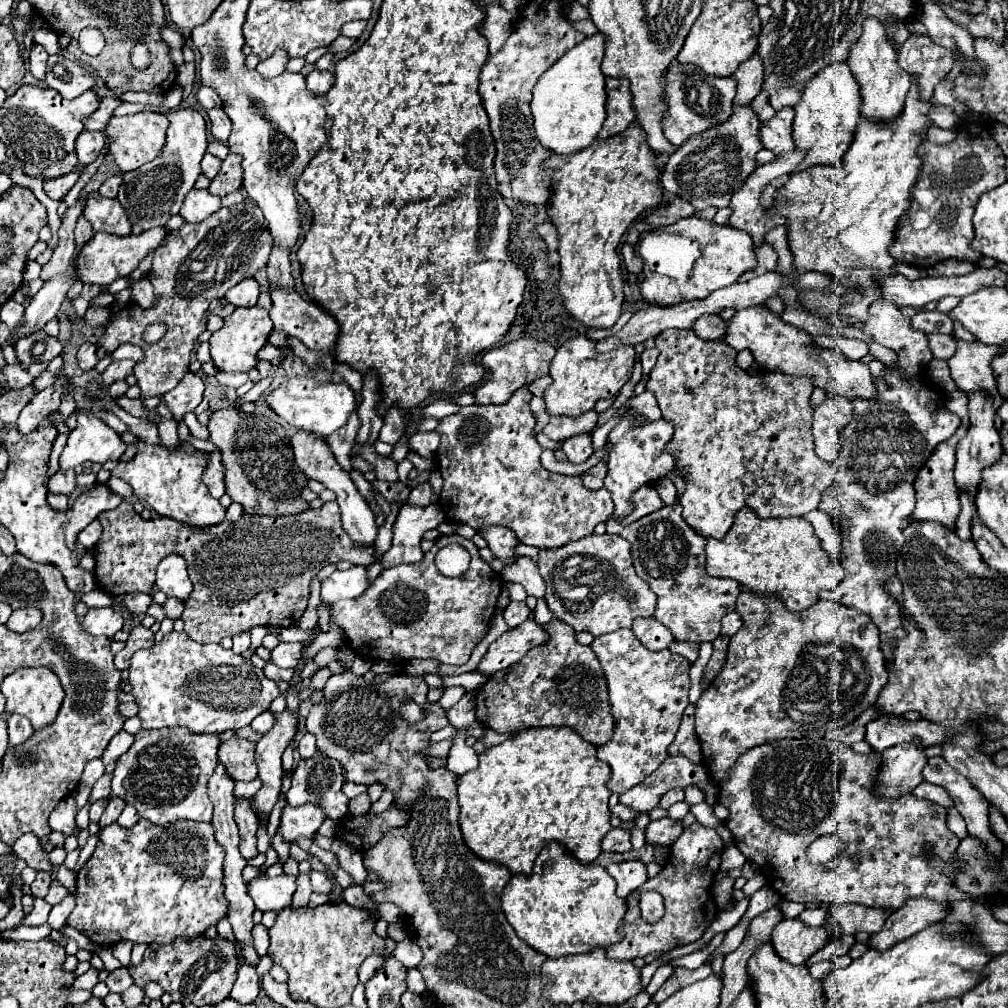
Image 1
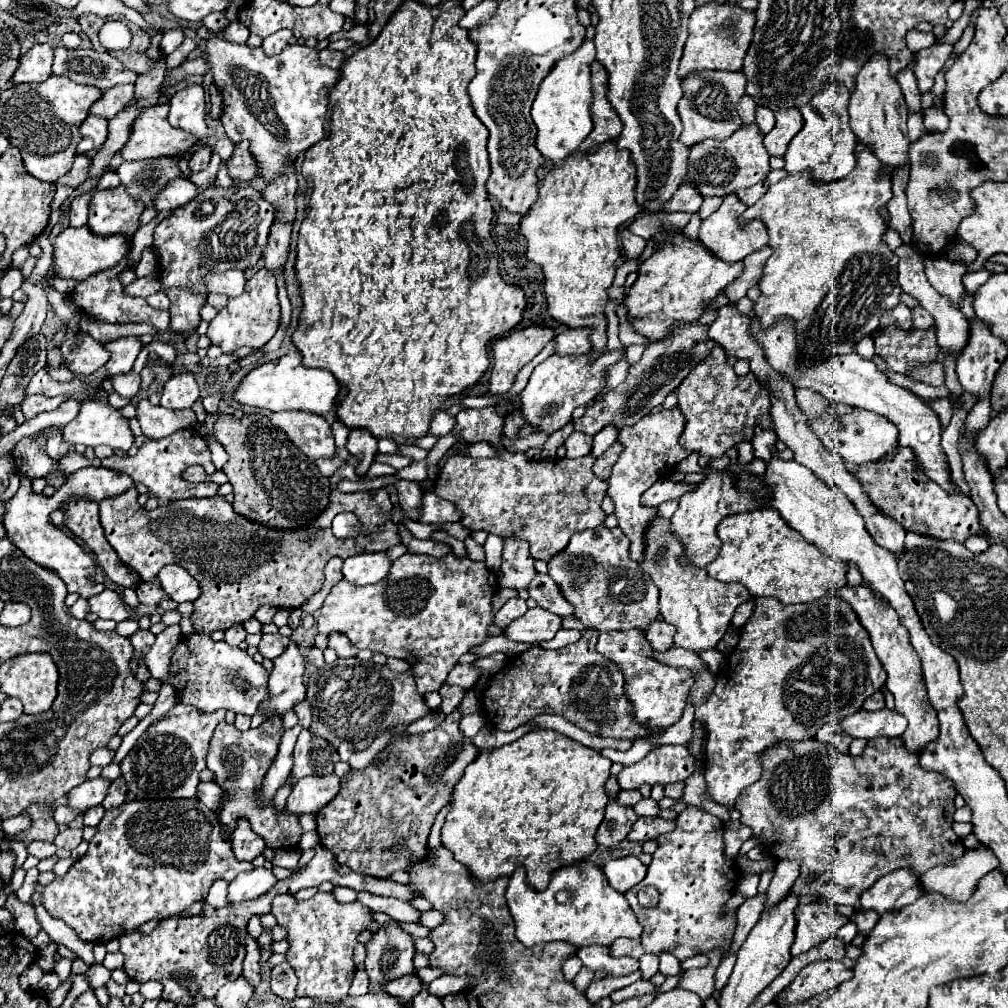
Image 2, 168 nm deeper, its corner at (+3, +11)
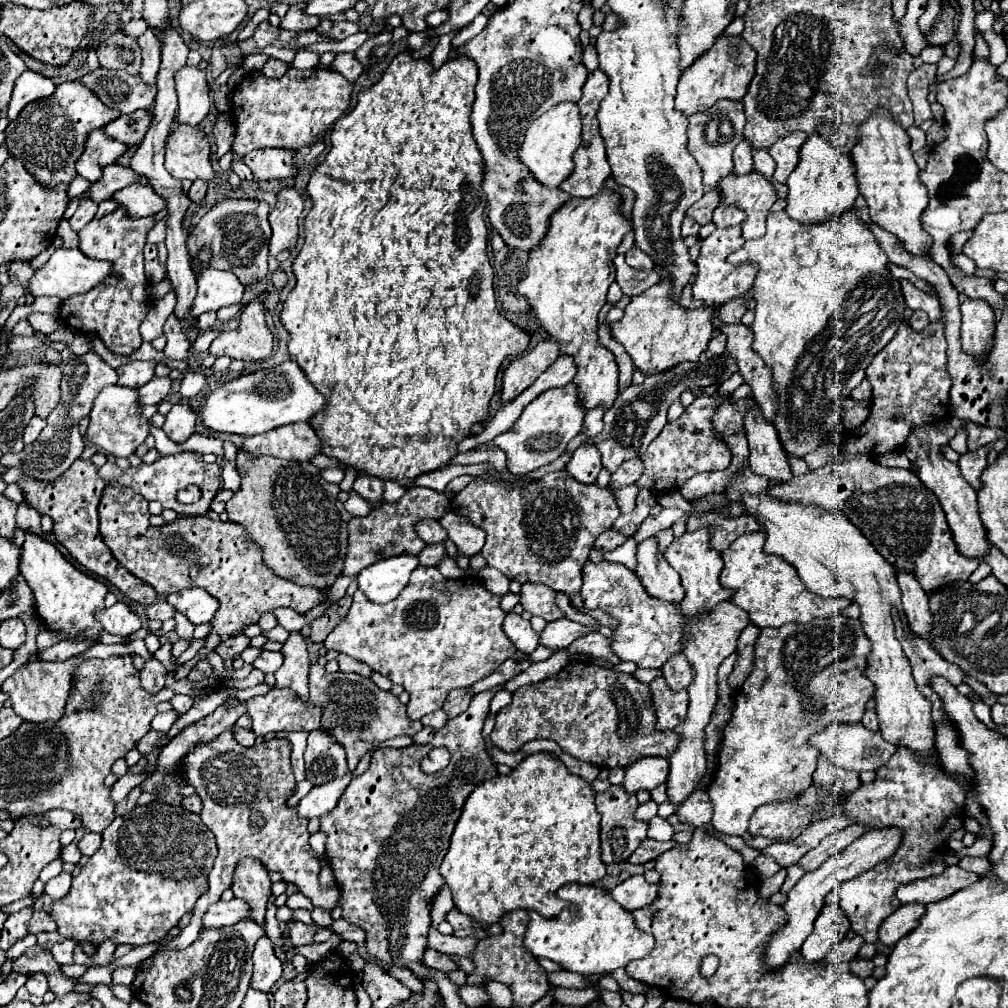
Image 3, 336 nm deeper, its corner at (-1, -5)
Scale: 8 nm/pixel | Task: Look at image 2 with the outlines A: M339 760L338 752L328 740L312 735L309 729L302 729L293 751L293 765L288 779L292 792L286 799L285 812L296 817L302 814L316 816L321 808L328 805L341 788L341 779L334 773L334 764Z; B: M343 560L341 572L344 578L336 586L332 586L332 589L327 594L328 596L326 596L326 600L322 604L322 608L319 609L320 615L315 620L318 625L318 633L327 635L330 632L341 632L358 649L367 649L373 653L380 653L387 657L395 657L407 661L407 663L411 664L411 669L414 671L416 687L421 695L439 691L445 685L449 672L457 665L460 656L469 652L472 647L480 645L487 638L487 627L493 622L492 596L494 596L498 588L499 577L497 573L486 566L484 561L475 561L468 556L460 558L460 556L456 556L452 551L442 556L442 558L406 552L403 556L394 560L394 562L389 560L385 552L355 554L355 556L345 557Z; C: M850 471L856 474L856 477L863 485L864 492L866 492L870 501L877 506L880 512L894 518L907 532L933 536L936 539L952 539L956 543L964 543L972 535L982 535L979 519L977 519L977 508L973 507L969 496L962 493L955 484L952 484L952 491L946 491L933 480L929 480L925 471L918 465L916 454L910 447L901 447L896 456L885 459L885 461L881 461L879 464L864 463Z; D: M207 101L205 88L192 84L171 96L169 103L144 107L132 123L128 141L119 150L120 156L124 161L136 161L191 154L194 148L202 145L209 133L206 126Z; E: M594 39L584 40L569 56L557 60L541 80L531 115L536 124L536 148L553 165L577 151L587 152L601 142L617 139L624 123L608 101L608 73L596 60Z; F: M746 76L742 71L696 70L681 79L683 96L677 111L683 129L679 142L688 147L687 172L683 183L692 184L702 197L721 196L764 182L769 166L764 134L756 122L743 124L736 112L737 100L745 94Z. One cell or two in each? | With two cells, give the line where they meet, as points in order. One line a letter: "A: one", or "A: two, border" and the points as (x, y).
A: two, border (334, 774), (306, 776), (300, 778), (292, 786)
B: two, border (391, 562), (387, 574), (382, 579), (376, 580), (373, 583), (358, 585), (342, 579)
C: one
D: two, border (169, 103), (166, 119), (175, 127), (189, 132), (196, 140), (195, 147)
E: two, border (595, 59), (590, 64), (592, 89), (590, 111), (594, 126), (579, 144), (579, 150)
F: two, border (742, 122), (729, 136), (723, 139), (705, 138), (688, 147)

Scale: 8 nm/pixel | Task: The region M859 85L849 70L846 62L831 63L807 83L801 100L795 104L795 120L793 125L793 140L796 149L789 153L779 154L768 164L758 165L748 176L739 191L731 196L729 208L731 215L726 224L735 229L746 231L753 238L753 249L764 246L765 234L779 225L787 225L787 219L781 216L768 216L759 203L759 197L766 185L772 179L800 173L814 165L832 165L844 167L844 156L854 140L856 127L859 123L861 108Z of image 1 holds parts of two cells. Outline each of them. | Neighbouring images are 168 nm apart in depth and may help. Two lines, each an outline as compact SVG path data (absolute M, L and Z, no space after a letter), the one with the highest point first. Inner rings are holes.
M846 62L831 63L815 74L794 107L793 140L804 156L792 174L814 165L844 167L844 156L852 145L859 123L861 103L859 85Z
M797 149L790 151L789 153L779 154L776 159L768 164L758 165L755 171L752 171L751 175L748 176L739 191L731 196L731 201L729 202L729 208L731 208L731 215L726 221L726 224L735 229L746 231L748 235L753 238L753 249L757 250L758 247L764 246L765 244L765 234L771 231L774 227L779 225L787 225L787 219L781 216L768 216L766 215L766 210L759 203L759 197L762 191L765 189L766 185L769 185L772 179L781 177L781 175L792 174L794 169L799 165L800 161L803 160L803 152Z

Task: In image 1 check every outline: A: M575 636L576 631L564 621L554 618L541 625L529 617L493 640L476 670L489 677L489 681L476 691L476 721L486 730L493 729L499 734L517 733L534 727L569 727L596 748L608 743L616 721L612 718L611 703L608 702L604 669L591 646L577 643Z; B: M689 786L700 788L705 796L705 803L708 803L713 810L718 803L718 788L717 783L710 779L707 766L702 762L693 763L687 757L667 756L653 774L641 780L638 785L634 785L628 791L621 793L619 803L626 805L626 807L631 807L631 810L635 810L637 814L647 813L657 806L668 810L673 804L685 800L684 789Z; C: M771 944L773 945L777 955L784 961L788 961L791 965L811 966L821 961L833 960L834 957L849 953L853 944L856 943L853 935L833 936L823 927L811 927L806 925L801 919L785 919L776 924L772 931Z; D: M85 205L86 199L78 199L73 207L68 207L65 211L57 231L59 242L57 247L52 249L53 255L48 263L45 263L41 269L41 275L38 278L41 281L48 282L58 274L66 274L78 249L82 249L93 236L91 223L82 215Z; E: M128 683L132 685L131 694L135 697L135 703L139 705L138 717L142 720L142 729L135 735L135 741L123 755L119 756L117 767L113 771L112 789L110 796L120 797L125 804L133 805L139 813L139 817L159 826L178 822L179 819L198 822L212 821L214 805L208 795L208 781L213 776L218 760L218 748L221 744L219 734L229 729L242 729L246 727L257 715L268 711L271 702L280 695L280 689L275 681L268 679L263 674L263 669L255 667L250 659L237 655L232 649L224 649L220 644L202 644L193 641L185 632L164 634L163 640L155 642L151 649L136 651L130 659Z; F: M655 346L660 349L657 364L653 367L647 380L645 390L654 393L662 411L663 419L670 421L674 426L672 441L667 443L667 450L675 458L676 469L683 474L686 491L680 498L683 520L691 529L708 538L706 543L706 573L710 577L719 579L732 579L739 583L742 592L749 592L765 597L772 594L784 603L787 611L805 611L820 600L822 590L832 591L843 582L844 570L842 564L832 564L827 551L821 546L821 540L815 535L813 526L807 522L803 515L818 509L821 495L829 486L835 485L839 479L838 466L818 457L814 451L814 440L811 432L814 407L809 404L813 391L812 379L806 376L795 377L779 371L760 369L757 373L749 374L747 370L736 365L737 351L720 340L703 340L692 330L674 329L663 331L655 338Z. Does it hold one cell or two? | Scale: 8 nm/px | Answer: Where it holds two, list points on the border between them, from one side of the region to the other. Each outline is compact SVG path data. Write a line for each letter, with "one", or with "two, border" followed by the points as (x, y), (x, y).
A: two, border (543, 625), (549, 637), (546, 641), (531, 648), (507, 668), (499, 669), (488, 676)
B: two, border (683, 790), (680, 787), (667, 790), (660, 797), (658, 805)
C: two, border (833, 936), (818, 950), (806, 963)
D: two, border (81, 215), (78, 217), (73, 229), (75, 247), (77, 249)
E: two, border (142, 728), (154, 729), (180, 725), (196, 733), (218, 734)
F: two, border (802, 516), (760, 518), (750, 508), (743, 507), (721, 538), (708, 538)

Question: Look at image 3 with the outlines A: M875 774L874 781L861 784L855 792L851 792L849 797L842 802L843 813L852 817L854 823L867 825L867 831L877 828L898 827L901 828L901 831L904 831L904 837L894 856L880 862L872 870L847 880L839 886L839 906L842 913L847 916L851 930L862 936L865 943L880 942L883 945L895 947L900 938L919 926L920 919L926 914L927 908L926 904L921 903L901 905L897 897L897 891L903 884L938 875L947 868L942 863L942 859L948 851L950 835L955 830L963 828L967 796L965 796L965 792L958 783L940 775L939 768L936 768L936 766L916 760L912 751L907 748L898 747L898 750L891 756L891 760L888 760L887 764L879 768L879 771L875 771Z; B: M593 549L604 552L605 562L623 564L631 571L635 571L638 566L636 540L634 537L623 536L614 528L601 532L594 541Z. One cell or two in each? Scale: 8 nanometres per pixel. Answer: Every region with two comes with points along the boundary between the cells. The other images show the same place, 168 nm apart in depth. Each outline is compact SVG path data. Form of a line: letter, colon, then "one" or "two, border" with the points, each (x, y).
A: two, border (901, 907), (898, 907), (879, 926), (879, 941)
B: two, border (627, 537), (616, 548), (604, 553)

